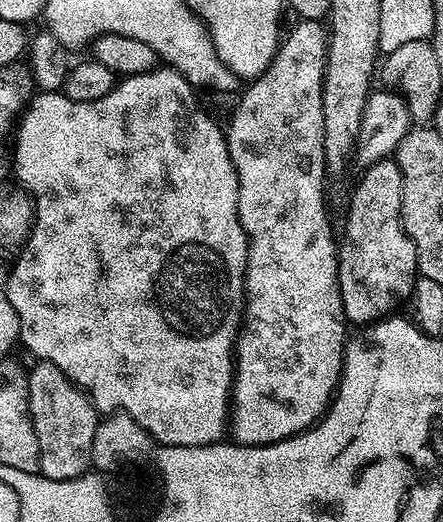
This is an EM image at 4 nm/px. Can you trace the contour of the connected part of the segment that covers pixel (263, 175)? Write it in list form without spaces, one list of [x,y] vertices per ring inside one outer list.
[[[298,19],[295,22],[294,31],[285,32],[284,38],[281,40],[277,53],[274,54],[274,60],[268,65],[268,69],[261,77],[253,80],[249,84],[250,87],[246,92],[241,92],[242,100],[238,103],[238,108],[234,111],[234,116],[230,119],[230,128],[225,128],[224,134],[226,144],[230,150],[230,156],[234,162],[234,168],[238,171],[238,219],[242,223],[242,228],[246,230],[246,237],[250,240],[250,253],[246,258],[246,270],[244,272],[244,312],[246,311],[246,324],[242,327],[242,332],[239,330],[236,335],[236,370],[234,373],[234,385],[232,388],[232,439],[233,442],[241,443],[243,447],[259,447],[260,445],[268,445],[269,443],[279,443],[281,439],[287,439],[293,435],[299,435],[300,432],[306,430],[307,427],[314,426],[323,415],[326,414],[326,409],[330,405],[330,400],[334,398],[338,389],[338,380],[342,377],[342,360],[346,353],[346,344],[348,342],[348,320],[344,309],[342,308],[342,298],[340,297],[340,289],[338,288],[338,249],[339,244],[336,242],[336,231],[330,228],[330,219],[326,216],[326,199],[322,194],[326,191],[326,179],[328,180],[328,172],[326,169],[326,158],[324,157],[324,101],[322,100],[322,79],[326,75],[326,64],[322,62],[322,35],[327,32],[327,28],[316,19]]]

